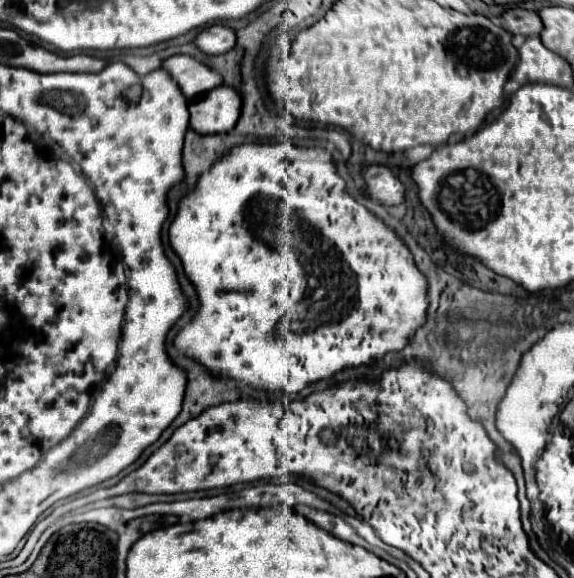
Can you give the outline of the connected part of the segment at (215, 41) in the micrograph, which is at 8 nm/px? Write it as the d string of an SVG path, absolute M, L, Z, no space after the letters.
M213 24L205 30L201 30L193 42L203 54L223 54L235 46L235 32L227 26Z

